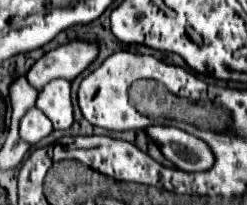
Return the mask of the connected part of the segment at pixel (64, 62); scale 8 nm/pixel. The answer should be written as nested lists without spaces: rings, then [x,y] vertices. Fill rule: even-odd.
[[[72,40],[64,46],[58,46],[46,52],[26,74],[28,82],[40,90],[54,78],[74,80],[82,70],[86,70],[98,56],[100,48],[96,42]]]

